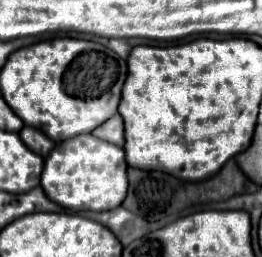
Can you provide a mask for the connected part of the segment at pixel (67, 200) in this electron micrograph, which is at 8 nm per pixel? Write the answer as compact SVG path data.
M76 135L62 143L46 157L40 185L46 197L62 207L78 211L108 211L118 207L128 189L126 179L128 163L124 159L124 149L108 141L100 141L94 135Z

